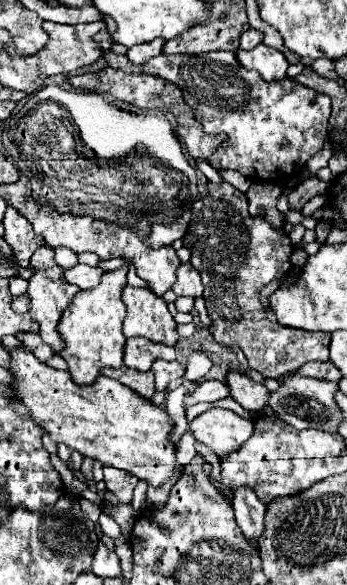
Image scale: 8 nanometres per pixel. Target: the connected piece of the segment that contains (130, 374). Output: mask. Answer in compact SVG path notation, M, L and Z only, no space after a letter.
M104 367L100 371L100 375L106 375L106 377L120 381L122 385L126 385L128 389L132 389L134 393L138 393L144 399L150 399L154 393L154 375L150 371L142 373L142 371L132 371L128 367L118 367L118 369Z

